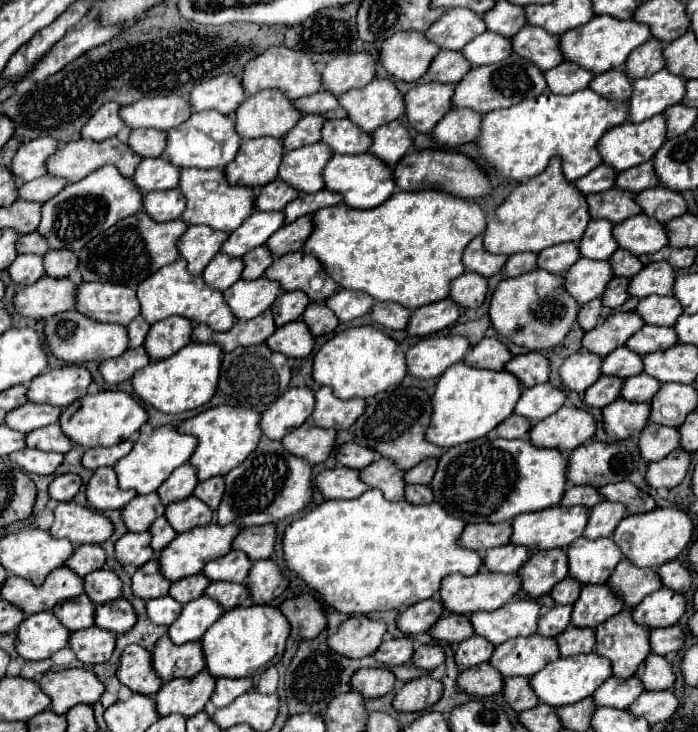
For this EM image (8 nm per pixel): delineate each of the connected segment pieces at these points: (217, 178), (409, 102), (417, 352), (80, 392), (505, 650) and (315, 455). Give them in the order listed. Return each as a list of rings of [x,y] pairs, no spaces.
[[[182,170],[180,190],[186,198],[186,210],[180,218],[190,226],[206,224],[214,230],[232,232],[244,222],[244,218],[250,218],[252,212],[256,212],[254,188],[228,184],[224,170]]]
[[[426,82],[414,86],[406,96],[406,116],[414,130],[432,132],[432,128],[452,110],[454,84]]]
[[[426,336],[406,352],[408,372],[416,378],[438,378],[470,350],[466,336]]]
[[[66,364],[36,376],[28,386],[28,400],[36,404],[52,404],[66,408],[74,400],[88,394],[92,374],[84,366]]]
[[[532,634],[526,638],[512,638],[496,646],[490,664],[498,668],[504,678],[510,676],[532,676],[546,664],[560,658],[556,638]]]
[[[306,420],[298,430],[292,430],[282,440],[284,448],[310,464],[324,462],[336,444],[336,430],[326,430],[314,426],[312,420]]]

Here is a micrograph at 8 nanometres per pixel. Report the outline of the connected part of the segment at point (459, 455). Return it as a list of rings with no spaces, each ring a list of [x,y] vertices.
[[[478,438],[476,442],[466,442],[464,446],[454,446],[448,450],[438,464],[436,476],[432,480],[434,500],[440,502],[448,514],[462,518],[470,524],[474,522],[504,522],[512,520],[524,512],[538,512],[560,504],[566,490],[568,458],[554,448],[536,448],[530,440],[504,440],[504,438]]]

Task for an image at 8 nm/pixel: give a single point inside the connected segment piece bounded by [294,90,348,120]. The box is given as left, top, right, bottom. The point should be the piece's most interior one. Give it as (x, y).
(323, 103)

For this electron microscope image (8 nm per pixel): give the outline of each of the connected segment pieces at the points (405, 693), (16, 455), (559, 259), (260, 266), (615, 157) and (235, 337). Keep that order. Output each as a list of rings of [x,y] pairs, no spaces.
[[[430,674],[414,678],[402,690],[396,692],[394,708],[400,712],[424,712],[430,710],[442,696],[442,682],[434,680]]]
[[[24,448],[20,452],[12,452],[10,460],[18,464],[22,470],[32,474],[54,474],[54,470],[62,464],[64,454],[44,452],[36,448]]]
[[[564,242],[564,244],[556,244],[556,246],[550,246],[548,250],[540,252],[538,268],[544,268],[552,274],[564,274],[578,258],[580,258],[578,244]]]
[[[264,244],[264,246],[256,248],[256,250],[250,250],[242,260],[244,260],[244,264],[246,264],[246,268],[244,268],[244,272],[242,272],[242,278],[254,280],[254,278],[260,278],[260,276],[266,272],[266,268],[272,264],[274,256],[272,256],[272,252],[268,250],[268,246]]]
[[[658,114],[648,122],[624,122],[608,130],[598,142],[598,152],[608,166],[618,172],[648,162],[656,150],[666,142],[666,118]]]
[[[266,310],[264,314],[236,322],[228,332],[214,332],[210,326],[196,326],[192,340],[196,342],[216,342],[222,346],[224,352],[232,352],[236,346],[254,346],[266,342],[276,330],[272,310]]]

